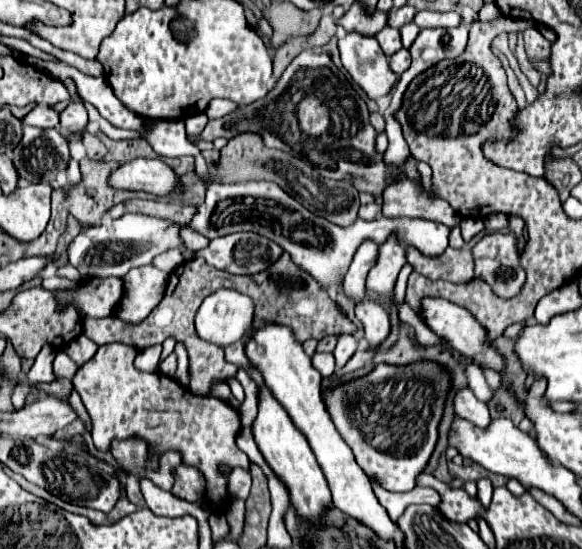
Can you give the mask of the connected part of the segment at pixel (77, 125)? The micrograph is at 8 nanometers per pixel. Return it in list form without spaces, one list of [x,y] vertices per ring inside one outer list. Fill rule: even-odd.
[[[73,101],[65,111],[61,111],[61,127],[69,133],[83,133],[87,127],[87,111],[83,103]]]

